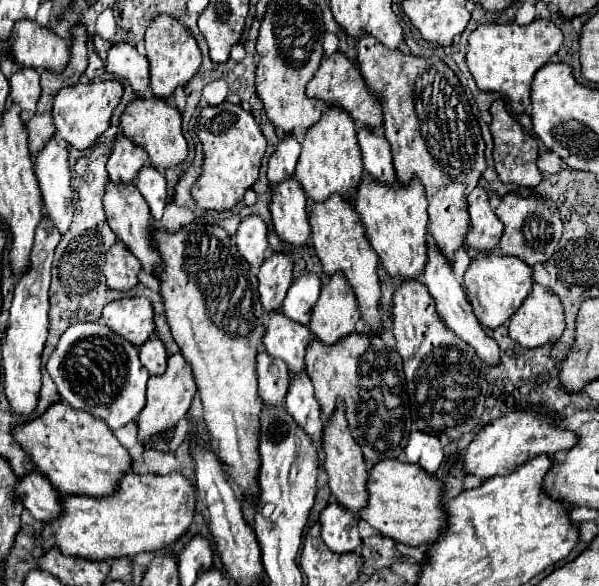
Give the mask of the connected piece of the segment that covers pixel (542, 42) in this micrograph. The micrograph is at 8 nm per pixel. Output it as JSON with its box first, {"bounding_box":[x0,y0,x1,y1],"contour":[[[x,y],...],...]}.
{"bounding_box":[467,18,563,114],"contour":[[[537,18],[527,26],[519,26],[515,22],[509,22],[505,26],[479,24],[469,36],[467,66],[481,90],[505,94],[509,98],[511,110],[515,114],[521,114],[531,102],[529,92],[535,72],[543,64],[547,64],[553,54],[557,54],[561,42],[563,42],[563,32],[551,20]]]}

